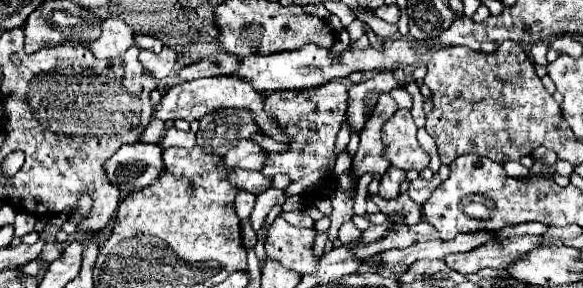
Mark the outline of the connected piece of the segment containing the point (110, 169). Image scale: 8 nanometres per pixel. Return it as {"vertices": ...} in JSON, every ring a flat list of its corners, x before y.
{"vertices":[[126,144,104,164,108,178,120,190,150,186,162,176,162,152,160,144]]}

